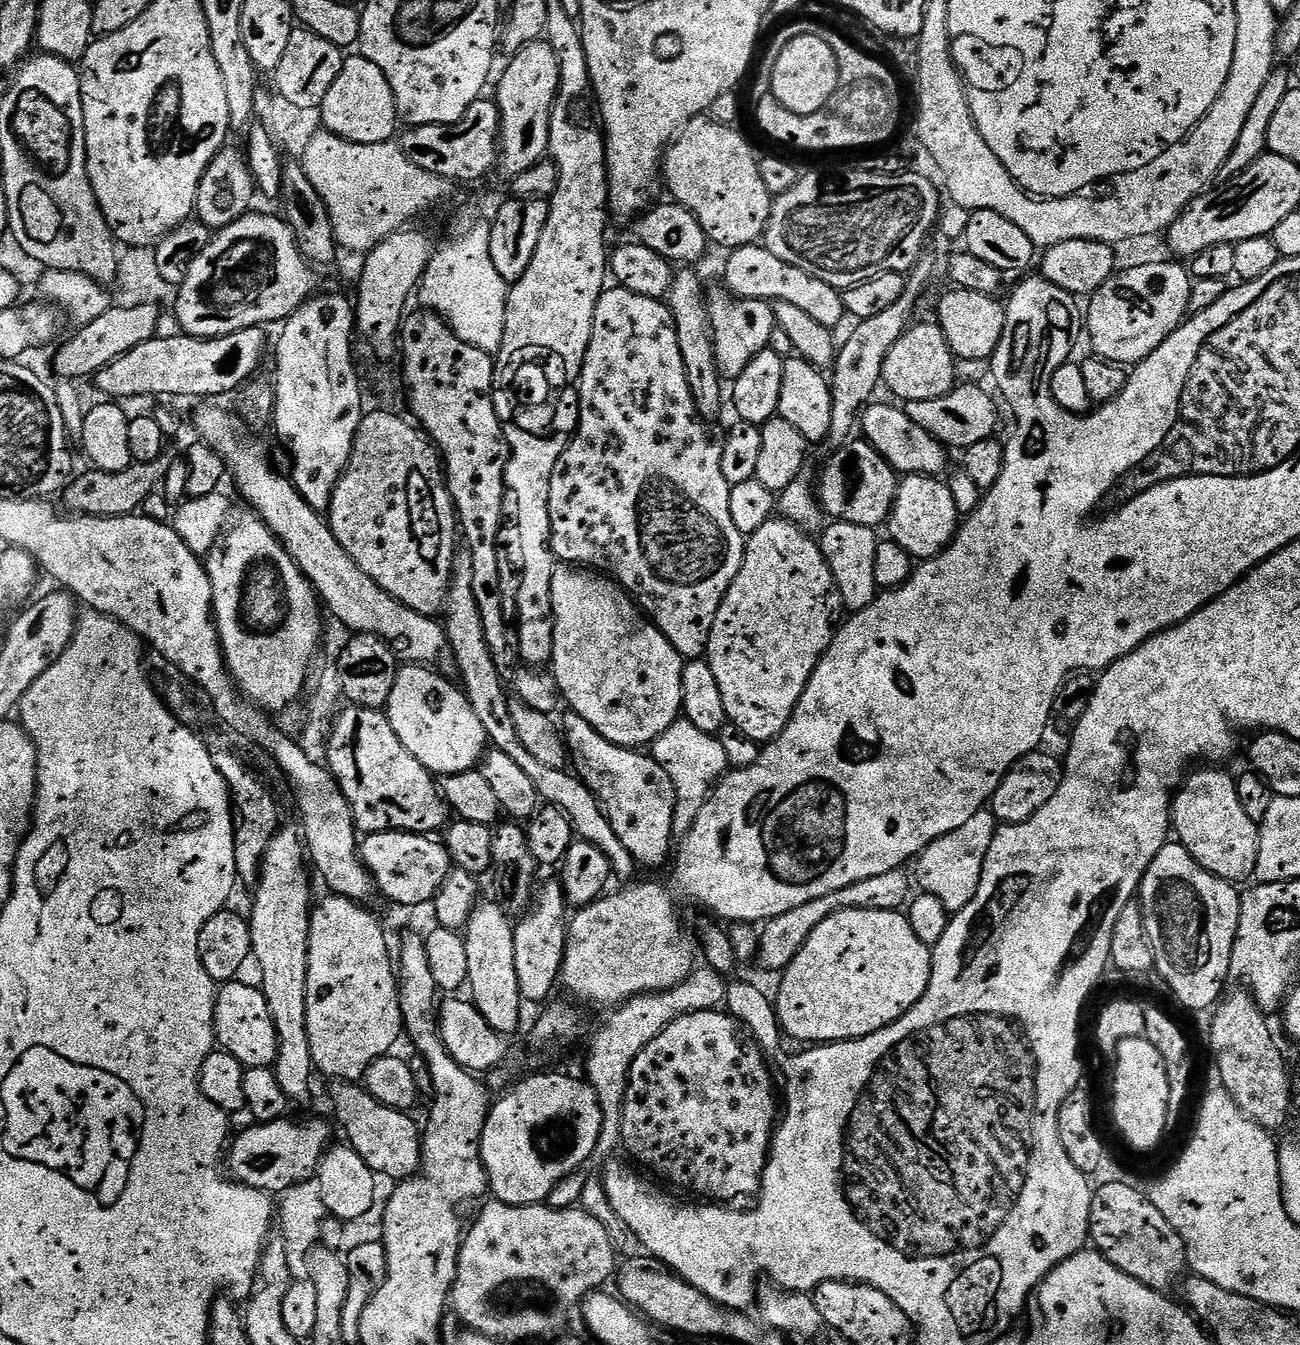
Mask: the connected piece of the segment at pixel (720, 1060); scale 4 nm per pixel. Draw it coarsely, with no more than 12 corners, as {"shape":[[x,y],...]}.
{"shape":[[691,1012],[634,1058],[623,1147],[708,1202],[755,1197],[765,1053]]}

